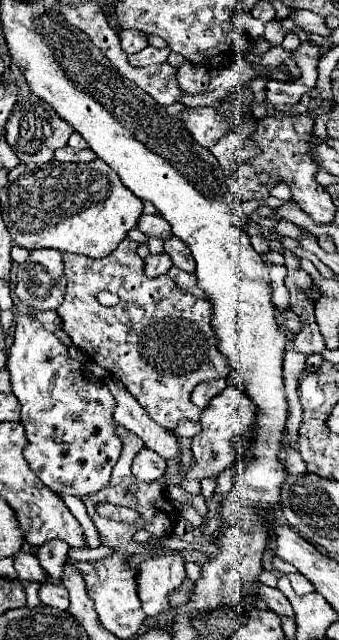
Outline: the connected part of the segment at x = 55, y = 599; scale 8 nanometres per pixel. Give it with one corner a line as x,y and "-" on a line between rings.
46,583
40,587
40,601
42,605
48,605
48,607
56,607
56,609
68,609
70,601
68,601
68,591
62,583
58,585
52,585
52,583

